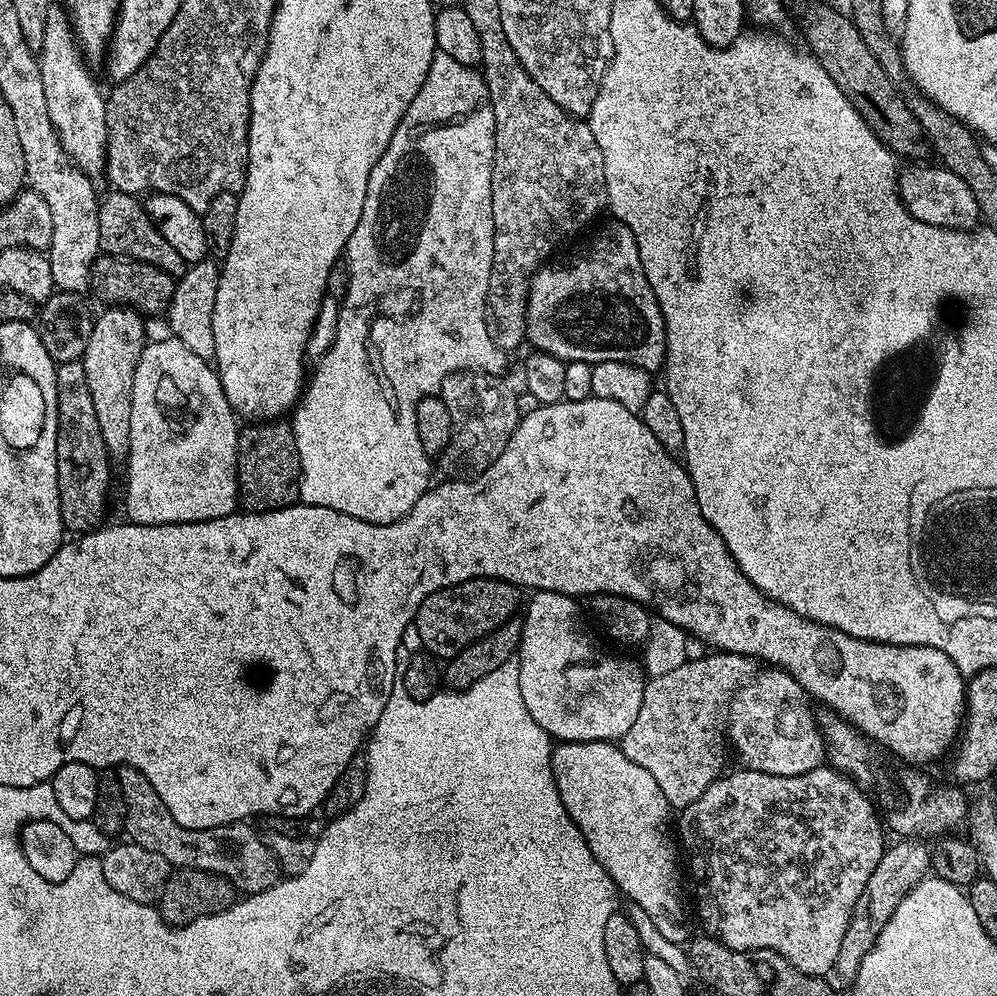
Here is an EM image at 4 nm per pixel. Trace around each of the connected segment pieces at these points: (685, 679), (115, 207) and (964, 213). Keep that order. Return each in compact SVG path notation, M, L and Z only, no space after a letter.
M716 650L697 660L688 659L675 670L645 683L638 718L618 746L630 762L638 762L662 786L662 794L673 809L690 806L725 771L726 732L722 724L720 728L720 711L757 671L753 657Z
M109 191L109 196L99 201L98 210L98 238L101 253L110 256L125 256L128 260L146 262L150 266L158 266L158 270L166 270L171 276L181 276L190 265L162 238L162 230L148 216L148 209L140 204L135 195L130 192Z
M916 166L913 172L901 171L898 176L898 191L900 194L900 203L908 209L911 219L922 222L930 228L955 228L957 230L972 230L976 224L976 220L981 219L980 207L974 198L974 190L970 190L970 186L966 186L966 182L962 182L962 178L958 178L958 174L954 174L948 168L943 166L935 166L936 168L920 168L924 166Z

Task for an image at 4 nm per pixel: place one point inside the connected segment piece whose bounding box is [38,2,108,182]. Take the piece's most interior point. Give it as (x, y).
(78, 109)

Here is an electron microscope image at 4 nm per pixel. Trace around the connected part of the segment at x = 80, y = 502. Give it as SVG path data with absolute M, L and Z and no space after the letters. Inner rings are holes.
M79 360L56 365L56 405L58 406L58 438L56 439L56 461L58 462L58 490L60 491L60 513L64 519L65 529L72 534L91 532L92 529L101 527L105 523L104 511L108 508L108 483L112 476L108 473L110 457L106 450L106 442L102 442L102 430L98 430L98 417L94 415L94 401L90 398L90 386L86 383L86 370Z

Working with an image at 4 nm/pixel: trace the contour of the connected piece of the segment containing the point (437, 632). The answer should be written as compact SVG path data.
M484 576L458 582L430 594L416 611L414 633L420 639L419 647L436 658L458 655L466 646L478 642L478 638L513 619L521 607L519 595L521 593L515 584L507 584L504 580L488 580Z

